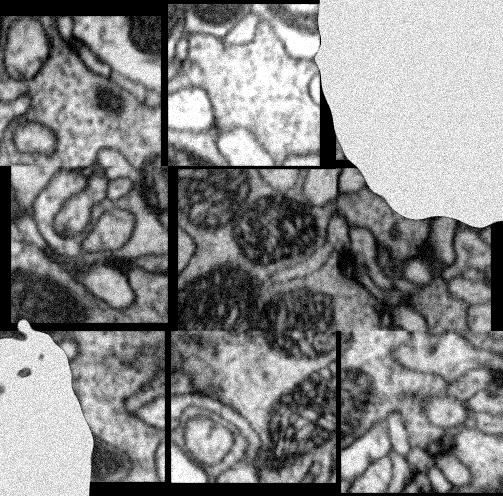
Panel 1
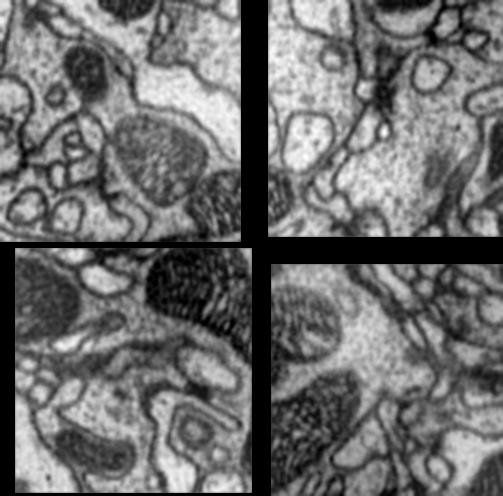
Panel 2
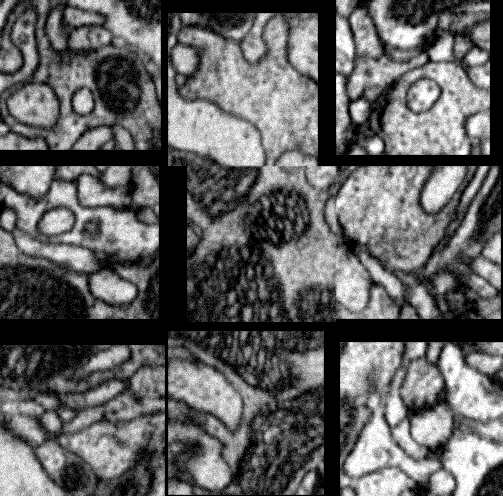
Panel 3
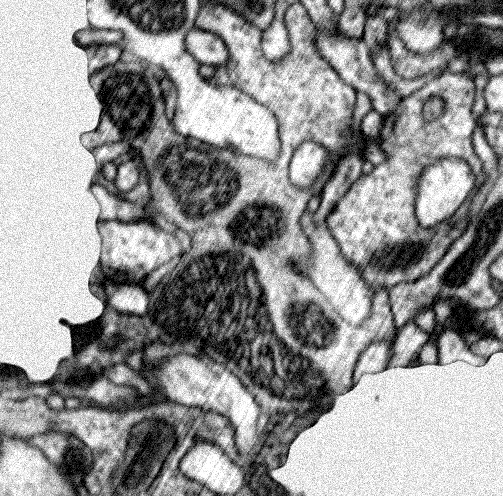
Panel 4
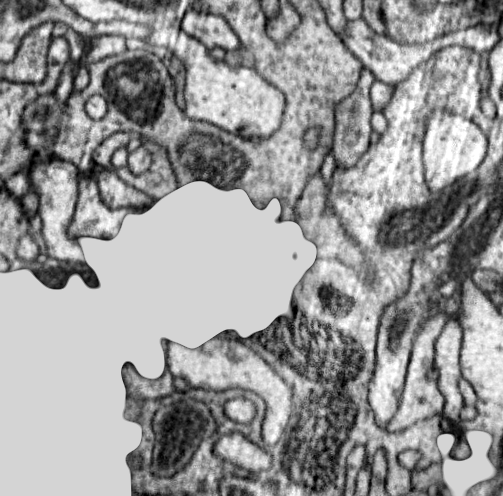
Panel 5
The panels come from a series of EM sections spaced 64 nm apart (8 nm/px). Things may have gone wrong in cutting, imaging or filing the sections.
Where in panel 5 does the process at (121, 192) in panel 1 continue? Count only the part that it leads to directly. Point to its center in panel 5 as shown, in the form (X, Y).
(140, 161)

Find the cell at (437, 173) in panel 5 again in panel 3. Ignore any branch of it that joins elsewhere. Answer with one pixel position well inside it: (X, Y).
(447, 177)

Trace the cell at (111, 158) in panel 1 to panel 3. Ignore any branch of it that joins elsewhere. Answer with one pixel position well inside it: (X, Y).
(124, 140)

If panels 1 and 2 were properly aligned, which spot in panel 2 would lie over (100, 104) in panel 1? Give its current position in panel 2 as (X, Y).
(72, 65)

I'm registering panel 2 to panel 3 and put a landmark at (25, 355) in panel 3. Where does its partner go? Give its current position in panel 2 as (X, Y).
(19, 321)

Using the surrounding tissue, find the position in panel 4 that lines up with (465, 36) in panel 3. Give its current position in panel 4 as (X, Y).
(478, 47)

